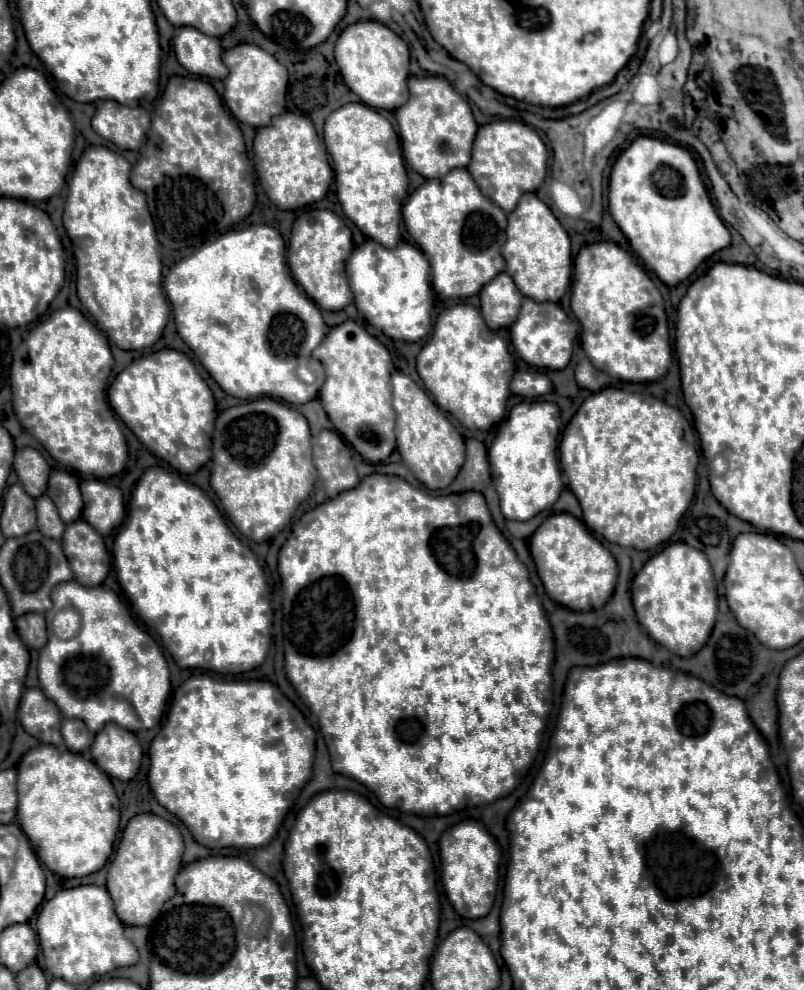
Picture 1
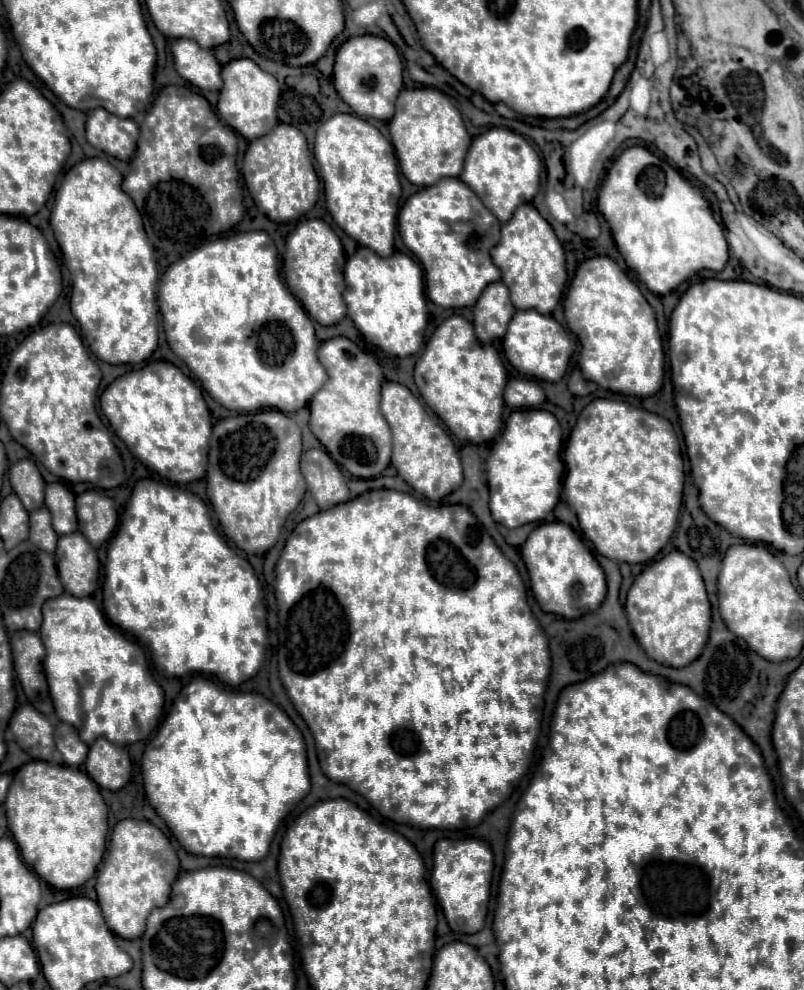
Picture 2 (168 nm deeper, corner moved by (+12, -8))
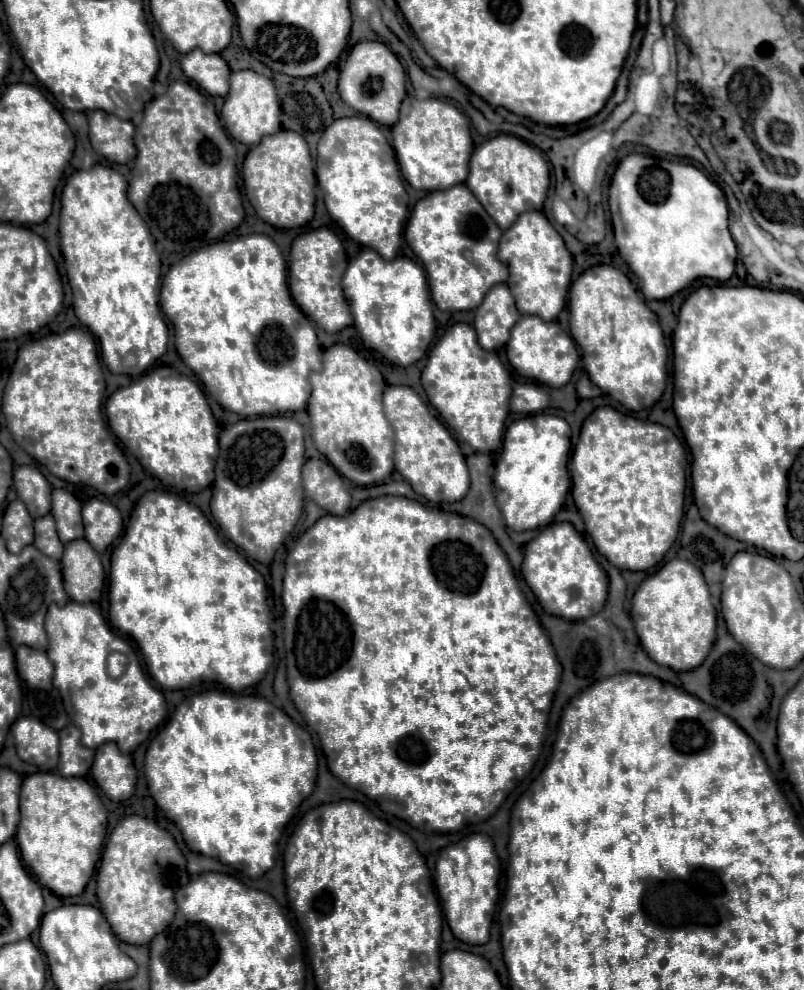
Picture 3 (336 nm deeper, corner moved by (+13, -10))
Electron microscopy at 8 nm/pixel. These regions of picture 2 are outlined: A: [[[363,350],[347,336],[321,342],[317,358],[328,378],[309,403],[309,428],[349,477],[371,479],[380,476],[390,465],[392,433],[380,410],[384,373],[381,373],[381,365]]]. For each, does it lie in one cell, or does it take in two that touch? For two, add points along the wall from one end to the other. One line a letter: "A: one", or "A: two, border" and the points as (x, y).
A: one

